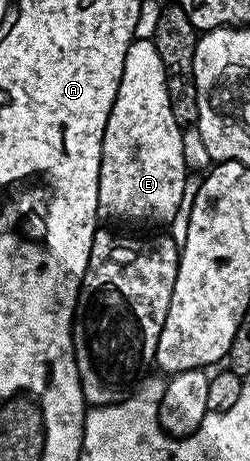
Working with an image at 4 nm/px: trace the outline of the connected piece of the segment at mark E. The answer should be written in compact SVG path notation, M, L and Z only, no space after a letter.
M134 39L123 61L123 77L119 81L119 93L115 93L115 105L111 105L111 117L107 117L107 129L103 133L101 168L99 169L99 205L97 214L105 219L146 219L149 223L169 223L177 215L181 202L186 202L185 175L187 168L183 157L183 128L171 113L171 97L167 93L167 77L163 69L163 57L152 39Z

